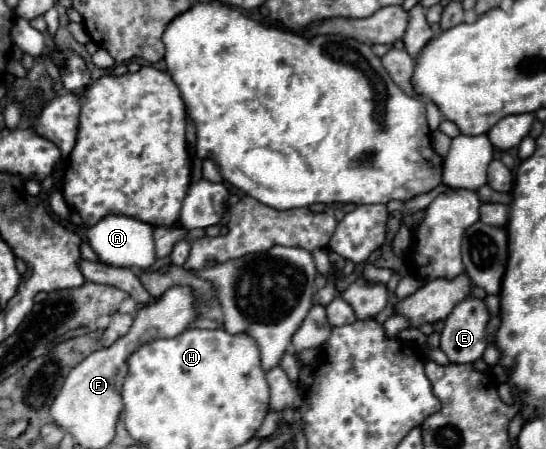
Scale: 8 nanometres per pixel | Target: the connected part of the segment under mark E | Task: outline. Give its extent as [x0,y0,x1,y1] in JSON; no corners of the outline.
[440,297,490,363]

